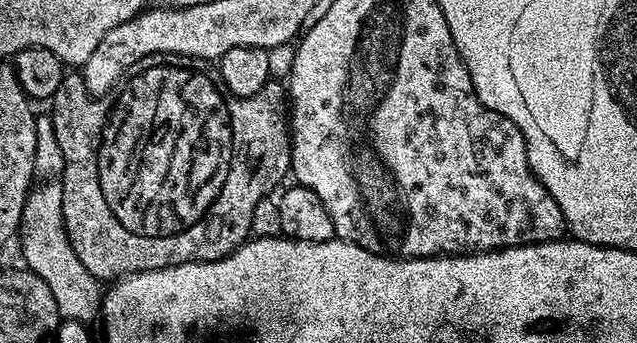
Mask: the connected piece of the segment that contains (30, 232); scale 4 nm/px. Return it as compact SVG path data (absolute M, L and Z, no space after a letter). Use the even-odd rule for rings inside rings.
M58 179L38 183L26 198L21 222L18 226L17 241L26 269L39 276L50 288L55 298L57 311L68 321L93 323L100 315L103 288L93 278L74 254L74 248L62 220L63 190ZM101 286L101 287L100 287Z

